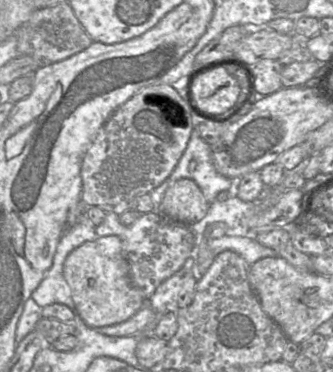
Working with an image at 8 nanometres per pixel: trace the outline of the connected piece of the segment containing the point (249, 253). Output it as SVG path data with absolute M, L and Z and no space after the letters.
M254 234L245 237L224 235L220 238L208 239L208 245L214 258L225 250L231 250L238 253L248 266L261 258L275 257L275 250L256 241Z

